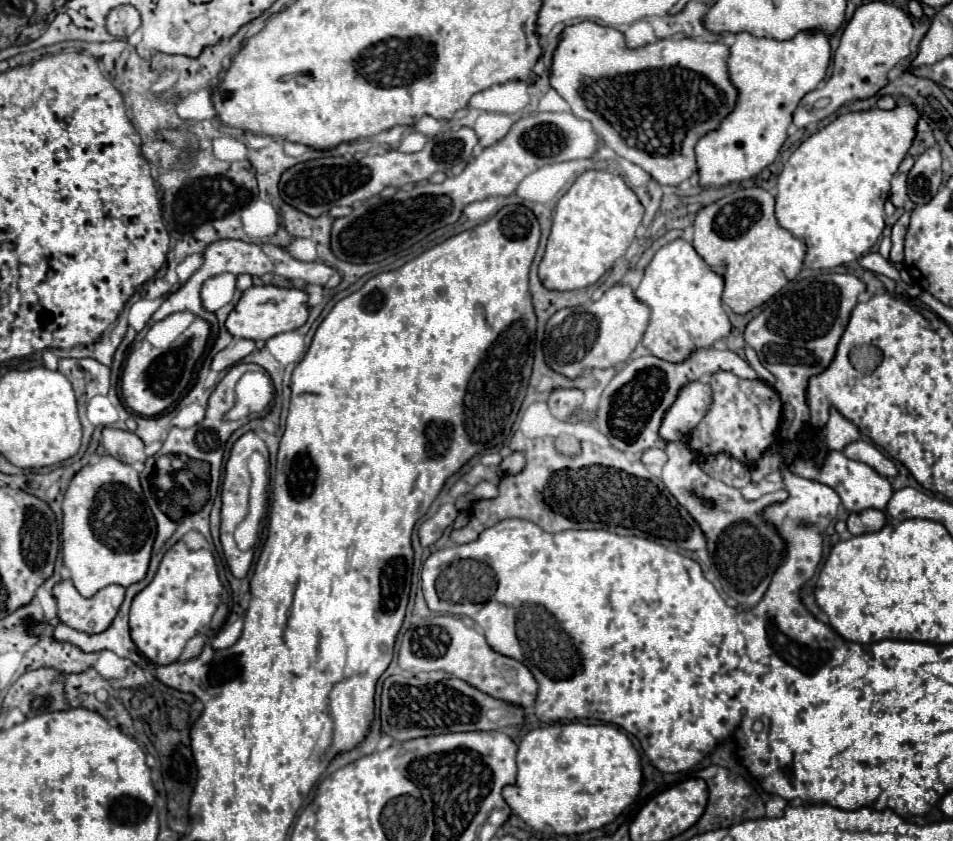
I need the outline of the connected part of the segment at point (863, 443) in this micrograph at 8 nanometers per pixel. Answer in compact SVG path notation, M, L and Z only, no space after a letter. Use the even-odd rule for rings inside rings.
M858 439L858 441L852 441L844 447L842 451L848 459L854 459L854 461L862 461L866 465L870 465L874 471L878 471L882 477L896 477L898 475L898 469L896 465L892 463L892 459L888 459L874 443L866 441L866 439Z

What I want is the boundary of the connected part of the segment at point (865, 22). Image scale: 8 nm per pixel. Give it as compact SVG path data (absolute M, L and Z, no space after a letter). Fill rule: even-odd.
M886 1L862 3L840 37L840 45L834 55L834 71L828 81L818 85L818 89L806 93L792 115L796 127L806 127L808 123L822 121L832 115L840 105L852 103L854 99L866 99L878 93L880 87L888 83L886 73L896 67L902 59L910 55L910 41L914 35L914 25L908 13Z

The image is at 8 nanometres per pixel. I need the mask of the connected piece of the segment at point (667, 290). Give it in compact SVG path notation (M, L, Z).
M674 239L660 247L636 289L636 297L650 307L650 323L642 345L660 359L680 363L696 347L710 347L714 341L726 337L730 321L720 301L722 291L724 277L714 273L688 241Z

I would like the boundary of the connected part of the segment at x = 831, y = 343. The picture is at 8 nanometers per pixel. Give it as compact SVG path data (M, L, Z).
M804 267L744 329L746 343L758 353L760 363L776 377L774 389L782 399L782 433L788 443L798 441L808 425L808 377L822 373L830 365L836 345L848 325L848 317L864 289L866 285L856 275L824 273Z

